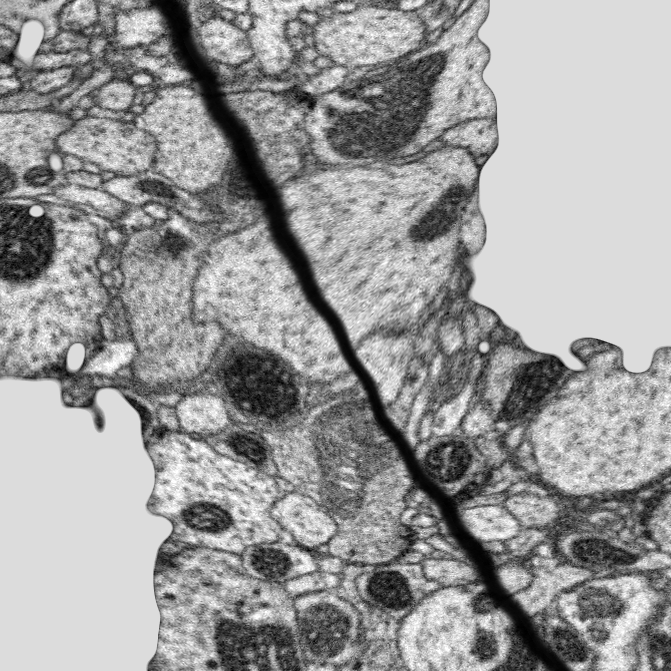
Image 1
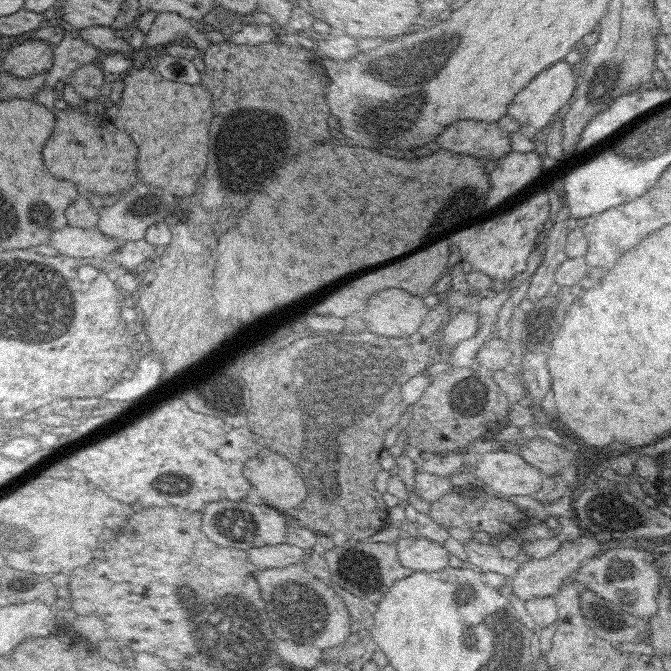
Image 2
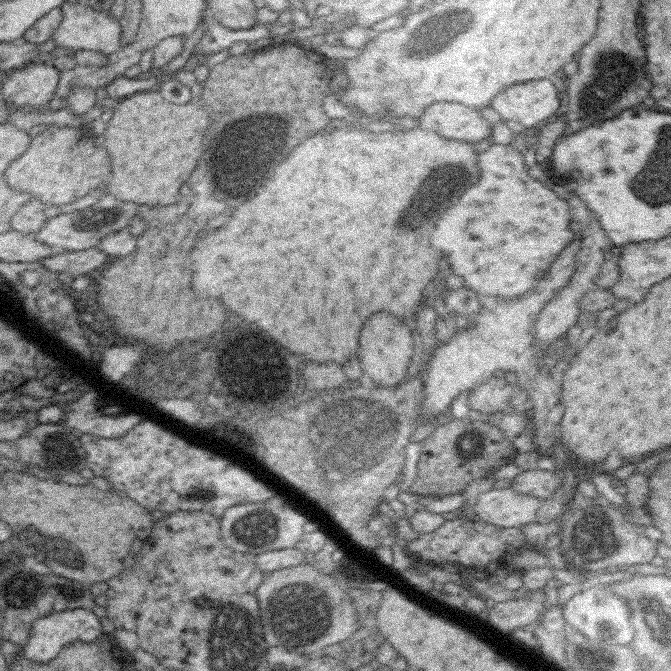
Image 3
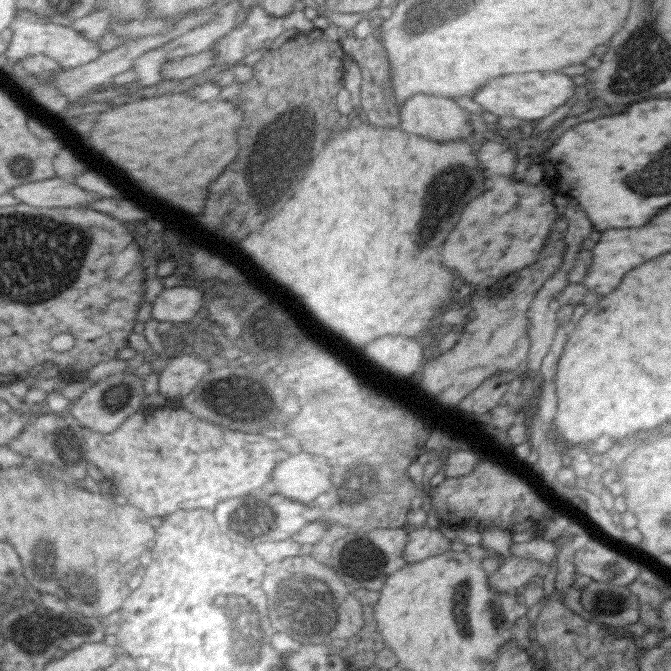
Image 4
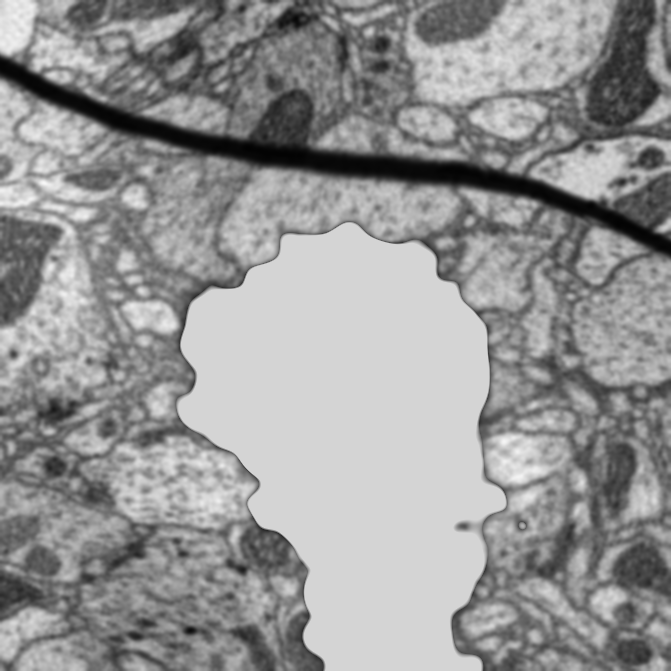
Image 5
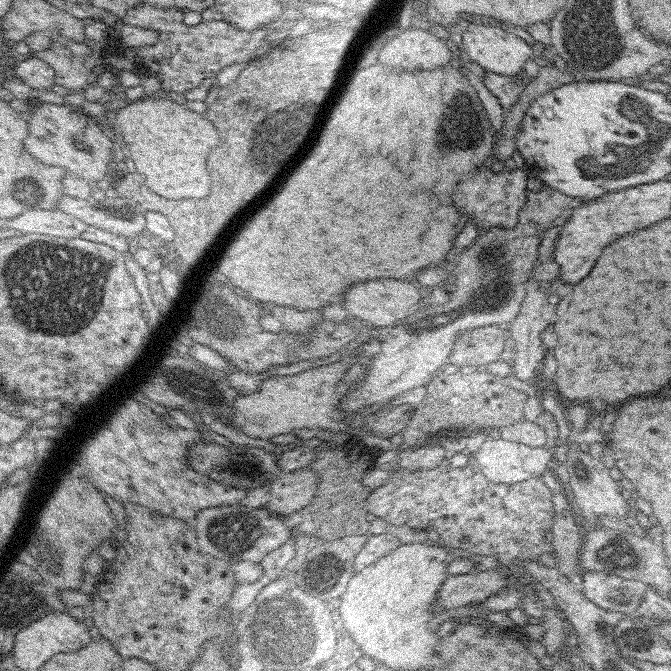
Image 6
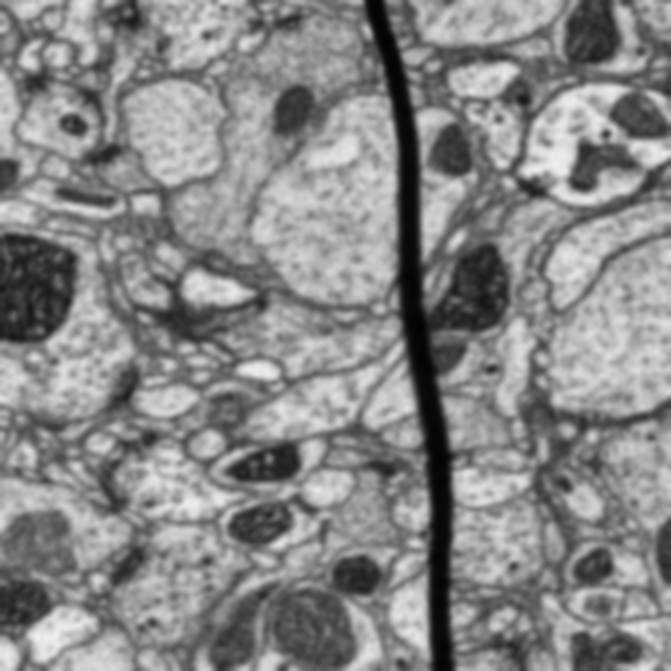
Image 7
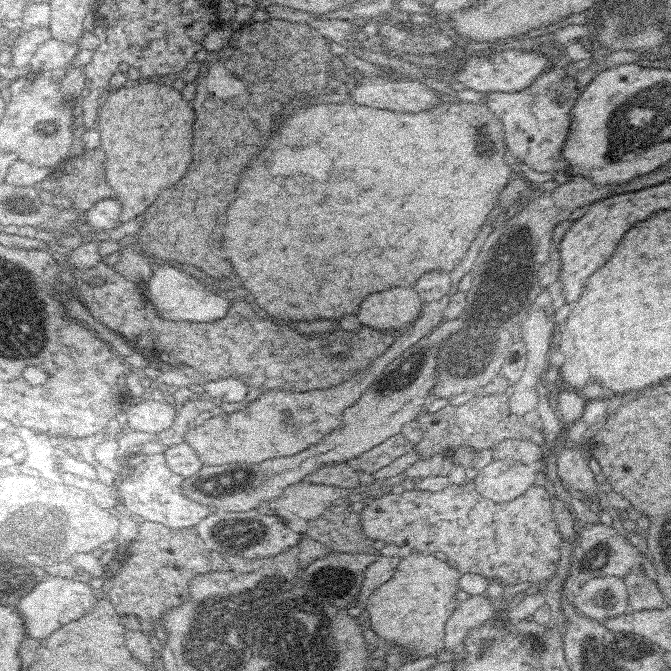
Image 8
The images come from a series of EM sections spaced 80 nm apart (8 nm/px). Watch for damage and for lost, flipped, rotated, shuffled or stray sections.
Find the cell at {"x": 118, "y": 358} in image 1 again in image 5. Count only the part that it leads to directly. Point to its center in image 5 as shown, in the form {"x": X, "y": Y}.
{"x": 159, "y": 318}

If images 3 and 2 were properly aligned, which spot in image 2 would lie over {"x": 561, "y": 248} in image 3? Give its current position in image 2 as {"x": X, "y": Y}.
{"x": 535, "y": 221}

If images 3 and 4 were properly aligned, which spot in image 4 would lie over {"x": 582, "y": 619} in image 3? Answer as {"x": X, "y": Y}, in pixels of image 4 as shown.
{"x": 592, "y": 562}

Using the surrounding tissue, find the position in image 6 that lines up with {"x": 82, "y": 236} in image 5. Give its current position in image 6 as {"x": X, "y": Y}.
{"x": 133, "y": 267}

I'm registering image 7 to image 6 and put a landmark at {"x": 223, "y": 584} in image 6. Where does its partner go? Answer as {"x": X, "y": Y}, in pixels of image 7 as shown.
{"x": 244, "y": 576}

